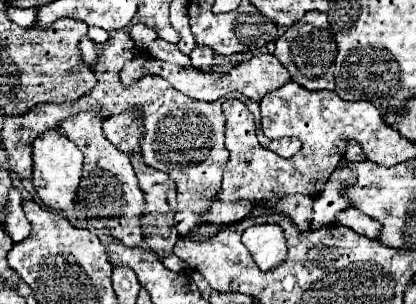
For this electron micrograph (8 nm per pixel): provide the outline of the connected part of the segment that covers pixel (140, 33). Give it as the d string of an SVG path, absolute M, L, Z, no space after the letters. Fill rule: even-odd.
M134 24L134 26L130 28L130 36L134 36L134 42L136 42L140 48L146 48L158 34L156 34L152 28L144 26L144 24Z

